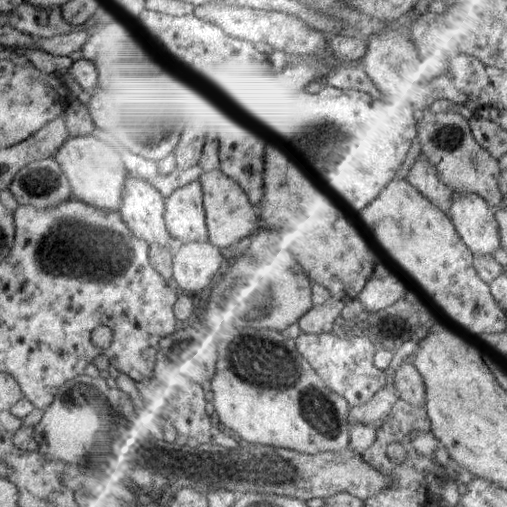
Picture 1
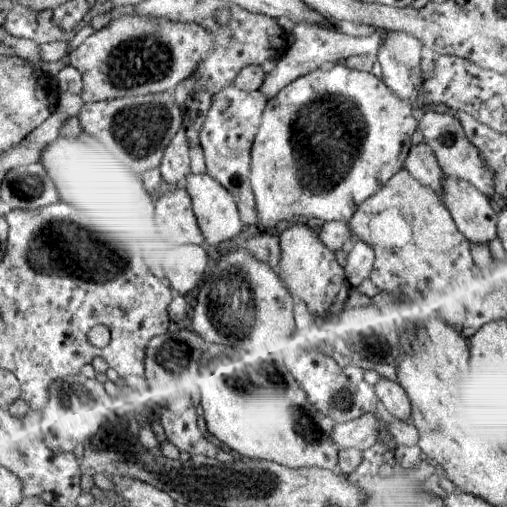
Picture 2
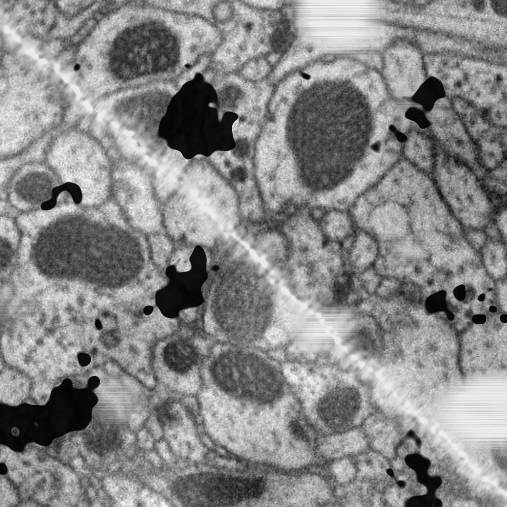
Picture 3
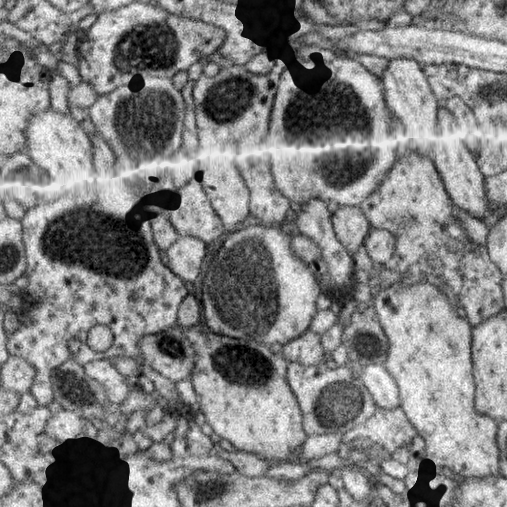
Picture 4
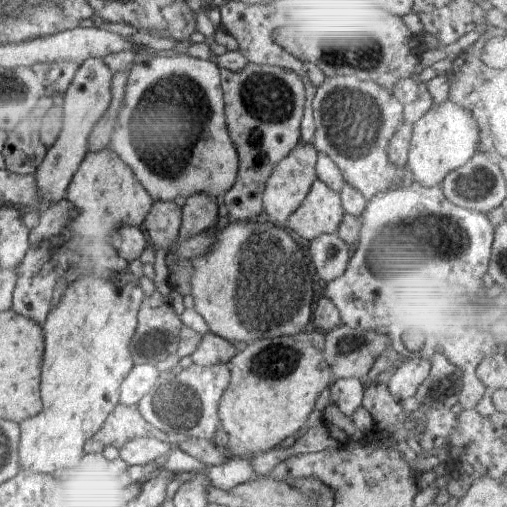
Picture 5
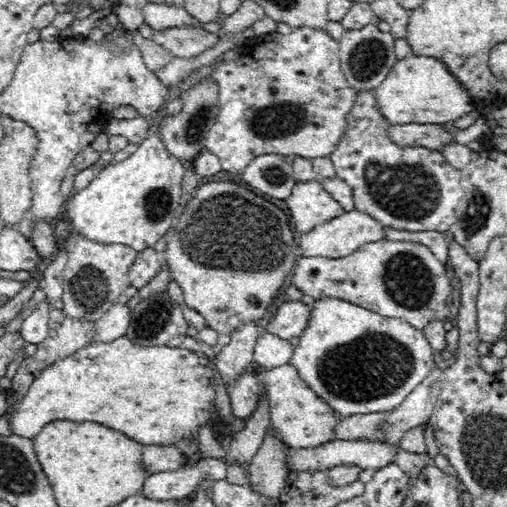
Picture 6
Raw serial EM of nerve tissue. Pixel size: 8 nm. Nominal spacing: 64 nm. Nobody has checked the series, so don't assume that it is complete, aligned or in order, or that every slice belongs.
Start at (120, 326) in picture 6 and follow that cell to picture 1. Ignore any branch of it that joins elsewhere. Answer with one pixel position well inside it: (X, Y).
(412, 385)

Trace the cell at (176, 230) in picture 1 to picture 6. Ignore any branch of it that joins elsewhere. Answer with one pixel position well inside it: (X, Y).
(308, 206)

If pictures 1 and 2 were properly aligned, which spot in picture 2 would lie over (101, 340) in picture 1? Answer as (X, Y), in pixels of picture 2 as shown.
(97, 338)

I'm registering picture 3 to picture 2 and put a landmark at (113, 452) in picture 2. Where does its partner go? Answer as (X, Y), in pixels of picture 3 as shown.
(111, 458)

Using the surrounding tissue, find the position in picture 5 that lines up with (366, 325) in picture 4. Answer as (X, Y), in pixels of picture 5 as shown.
(148, 325)

